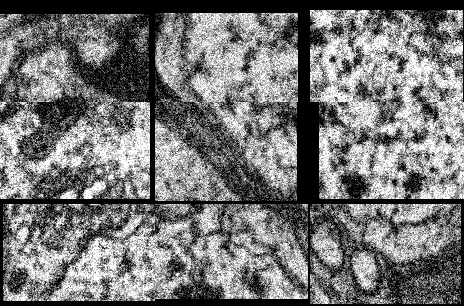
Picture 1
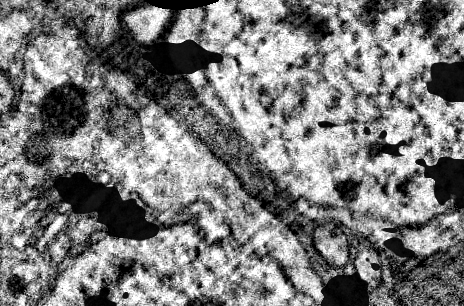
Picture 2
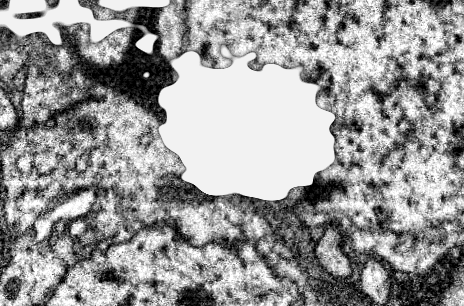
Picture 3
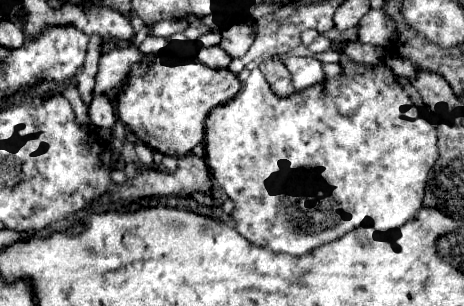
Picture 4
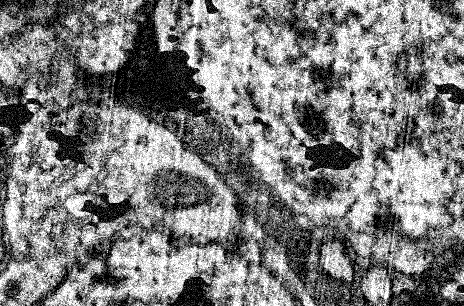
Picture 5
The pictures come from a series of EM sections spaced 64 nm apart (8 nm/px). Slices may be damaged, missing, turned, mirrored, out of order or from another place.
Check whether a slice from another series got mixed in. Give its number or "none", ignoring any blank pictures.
4

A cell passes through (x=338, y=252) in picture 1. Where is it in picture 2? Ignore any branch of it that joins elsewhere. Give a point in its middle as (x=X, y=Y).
(x=331, y=244)

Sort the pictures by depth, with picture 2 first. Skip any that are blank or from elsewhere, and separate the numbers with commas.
2, 1, 3, 5

